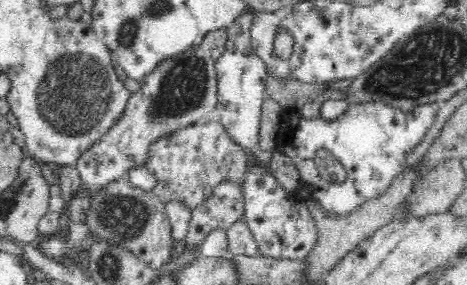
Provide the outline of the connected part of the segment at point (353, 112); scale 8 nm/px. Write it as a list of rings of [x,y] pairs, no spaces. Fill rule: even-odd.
[[[381,102],[361,103],[349,106],[347,113],[333,123],[327,123],[320,117],[309,121],[299,114],[291,114],[287,116],[288,123],[283,123],[281,127],[289,132],[287,148],[294,156],[302,185],[307,187],[323,213],[345,220],[365,205],[388,194],[393,183],[405,173],[407,155],[421,145],[429,129],[435,125],[437,113],[437,103],[419,105],[412,110],[400,110]],[[319,148],[327,149],[340,160],[339,165],[347,173],[343,183],[330,183],[319,177],[319,169],[313,159]]]

